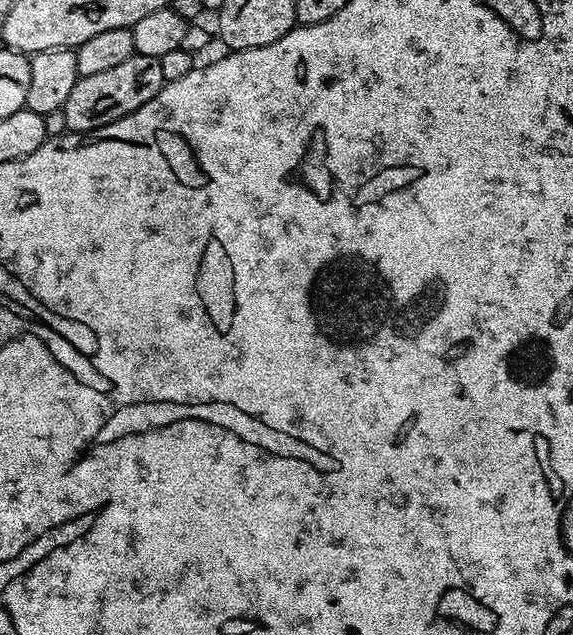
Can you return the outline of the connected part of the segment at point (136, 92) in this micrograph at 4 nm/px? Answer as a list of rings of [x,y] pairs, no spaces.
[[[137,53],[104,73],[79,77],[72,93],[68,93],[68,101],[62,106],[67,132],[95,131],[112,121],[120,121],[120,117],[140,109],[144,101],[152,101],[152,97],[160,93],[163,82],[160,61],[156,57],[144,57]]]

